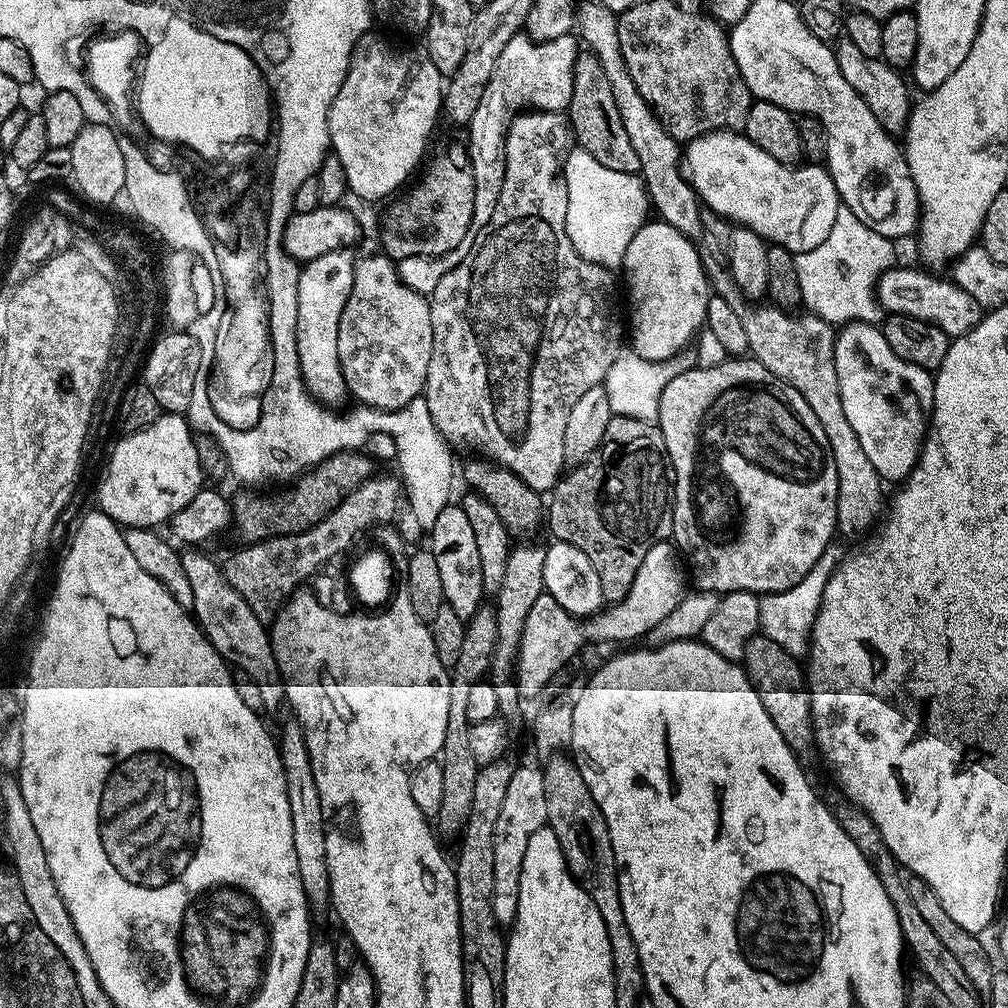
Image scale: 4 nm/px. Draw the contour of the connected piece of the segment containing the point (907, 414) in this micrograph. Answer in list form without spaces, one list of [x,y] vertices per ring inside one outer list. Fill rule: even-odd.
[[[849,322],[839,329],[836,338],[836,369],[838,384],[842,394],[842,410],[846,410],[846,419],[854,426],[854,434],[874,465],[874,470],[883,481],[905,481],[916,466],[927,435],[933,408],[933,375],[922,367],[900,359],[890,349],[883,331],[874,324]]]

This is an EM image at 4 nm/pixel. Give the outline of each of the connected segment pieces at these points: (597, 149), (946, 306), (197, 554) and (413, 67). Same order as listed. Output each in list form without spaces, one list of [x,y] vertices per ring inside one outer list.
[[[581,51],[573,66],[573,97],[570,98],[566,115],[572,125],[575,143],[594,154],[594,158],[598,158],[602,166],[619,172],[639,173],[638,154],[634,154],[634,146],[630,146],[626,126],[622,126],[618,102],[614,102],[614,90],[610,90],[606,70],[602,70],[602,62],[598,62],[593,52]]]
[[[893,266],[880,276],[876,283],[876,299],[885,313],[893,316],[909,316],[938,326],[949,338],[965,336],[980,321],[982,309],[966,290],[959,288],[951,279],[939,280],[928,272],[916,268]]]
[[[184,550],[180,552],[182,570],[186,570],[186,578],[190,581],[190,590],[194,590],[194,602],[190,611],[196,623],[204,631],[204,637],[219,650],[221,656],[228,661],[229,665],[236,670],[241,668],[260,687],[260,700],[264,703],[265,709],[263,708],[263,711],[265,713],[267,713],[266,711],[276,712],[280,707],[283,709],[286,704],[284,684],[282,683],[276,655],[272,649],[272,638],[269,629],[258,618],[258,614],[254,614],[254,610],[250,610],[250,606],[246,606],[246,598],[242,598],[242,594],[238,594],[238,590],[234,590],[234,586],[230,586],[230,582],[224,577],[223,567],[219,563],[215,564],[206,553],[200,551],[204,550]]]
[[[365,34],[352,47],[348,73],[328,111],[330,148],[338,162],[342,162],[342,170],[346,170],[348,190],[353,197],[372,196],[375,192],[391,197],[399,193],[399,188],[413,179],[412,171],[421,167],[420,159],[428,148],[428,139],[436,128],[436,119],[441,119],[444,106],[446,80],[440,75],[438,66],[434,66],[427,47],[399,48],[372,35]]]

